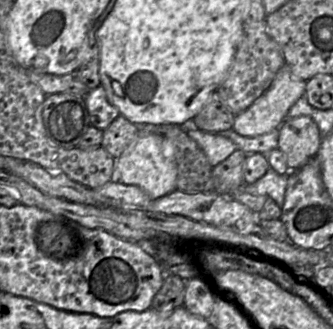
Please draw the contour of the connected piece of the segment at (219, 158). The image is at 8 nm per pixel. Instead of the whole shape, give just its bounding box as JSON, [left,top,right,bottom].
[187,129,238,167]

